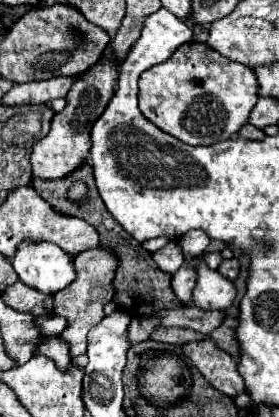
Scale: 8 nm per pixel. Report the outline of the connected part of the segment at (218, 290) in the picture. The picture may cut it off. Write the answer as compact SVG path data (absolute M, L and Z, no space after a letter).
M200 261L198 281L192 295L192 303L205 311L228 309L234 303L236 287L232 281L226 281L218 271L212 271Z

